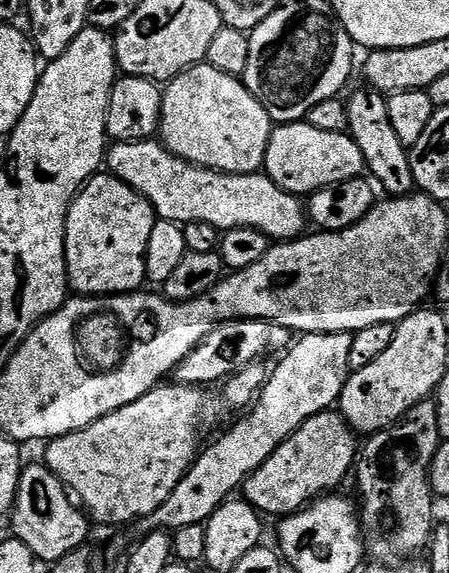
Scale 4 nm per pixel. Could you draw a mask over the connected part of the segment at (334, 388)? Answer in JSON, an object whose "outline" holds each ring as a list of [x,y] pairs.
{"outline":[[[317,333],[300,334],[283,352],[279,363],[270,368],[266,383],[259,397],[246,412],[240,423],[235,423],[212,447],[204,446],[195,456],[195,462],[181,477],[177,489],[169,493],[169,501],[142,520],[144,532],[165,530],[170,533],[185,529],[185,525],[206,524],[207,518],[242,488],[243,482],[309,417],[332,410],[339,402],[339,395],[347,384],[352,369],[349,353],[353,346],[353,334]]]}

